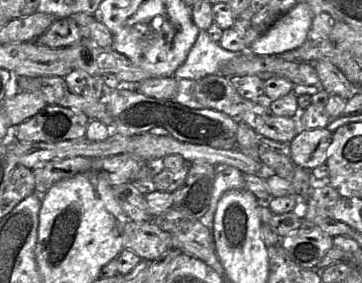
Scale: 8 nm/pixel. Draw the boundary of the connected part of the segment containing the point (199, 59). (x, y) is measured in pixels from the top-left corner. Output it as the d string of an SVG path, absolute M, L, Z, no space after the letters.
M200 30L185 62L176 70L174 77L177 80L198 81L209 75L220 74L223 67L240 54L224 49L207 32Z

